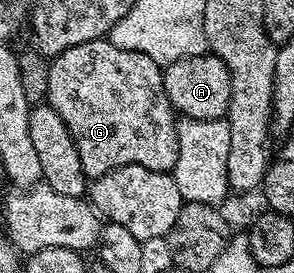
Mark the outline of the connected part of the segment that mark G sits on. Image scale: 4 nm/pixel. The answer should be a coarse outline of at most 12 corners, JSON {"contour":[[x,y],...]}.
{"contour":[[103,38],[49,65],[87,178],[173,173],[159,61]]}

